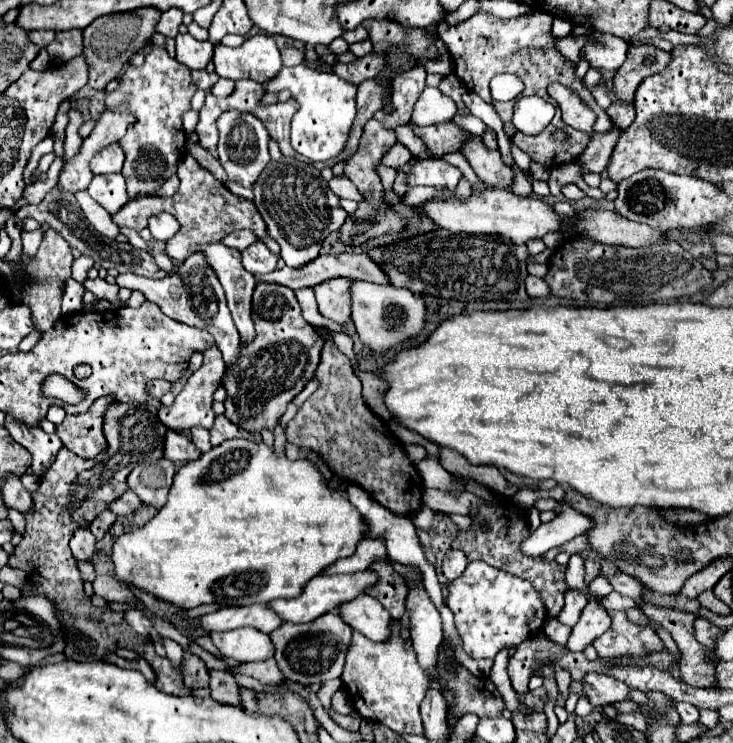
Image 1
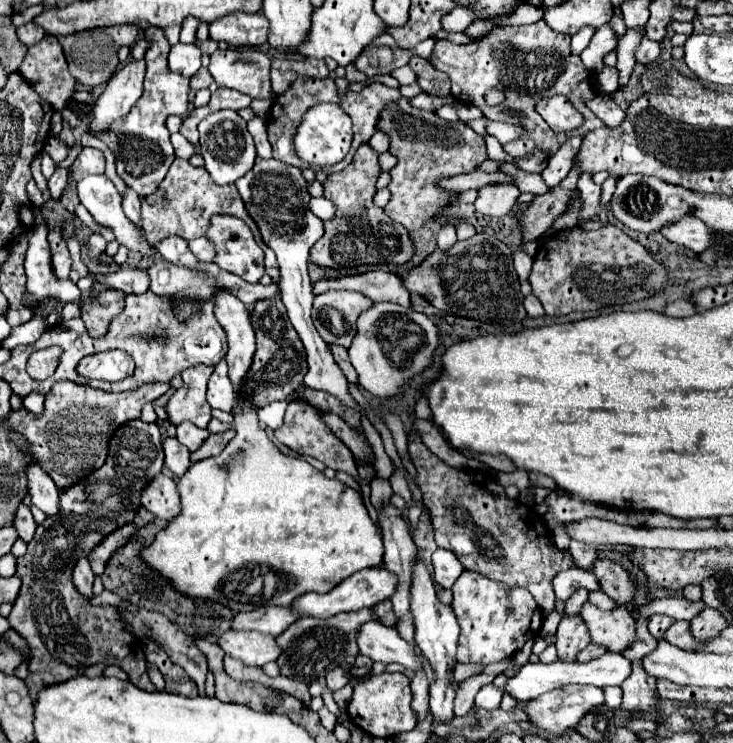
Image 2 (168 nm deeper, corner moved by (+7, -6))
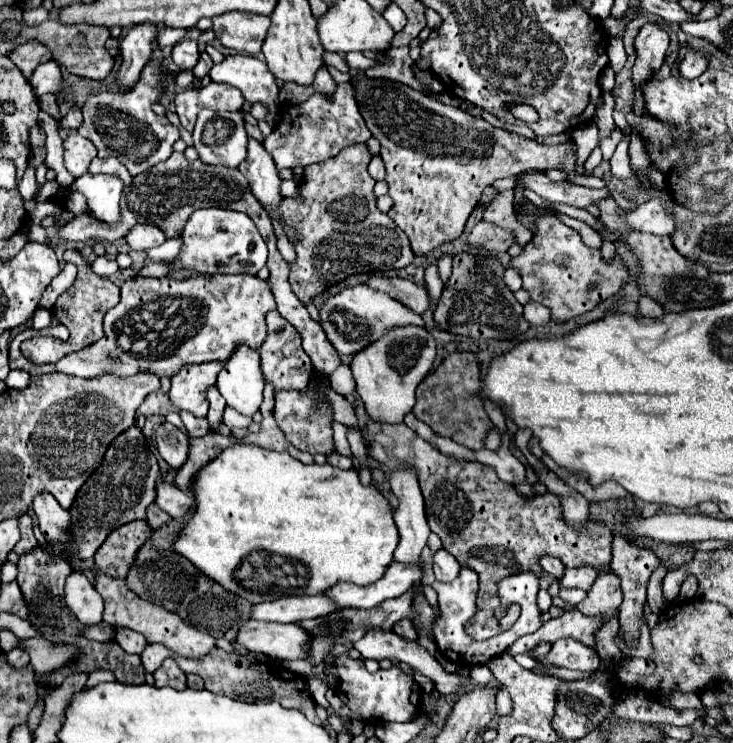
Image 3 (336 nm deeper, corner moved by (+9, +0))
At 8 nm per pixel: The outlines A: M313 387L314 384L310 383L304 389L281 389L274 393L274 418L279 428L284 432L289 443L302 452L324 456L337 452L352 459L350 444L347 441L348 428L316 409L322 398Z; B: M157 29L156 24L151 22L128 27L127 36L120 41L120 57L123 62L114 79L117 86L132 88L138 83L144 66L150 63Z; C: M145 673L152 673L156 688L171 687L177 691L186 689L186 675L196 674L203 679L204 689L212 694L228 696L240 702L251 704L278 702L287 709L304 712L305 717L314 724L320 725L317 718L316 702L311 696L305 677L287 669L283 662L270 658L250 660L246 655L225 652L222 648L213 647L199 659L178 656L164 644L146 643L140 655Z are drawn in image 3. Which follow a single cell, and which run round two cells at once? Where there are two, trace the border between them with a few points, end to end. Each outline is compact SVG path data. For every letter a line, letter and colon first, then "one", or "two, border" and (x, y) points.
A: two, border (334, 421), (331, 424), (331, 428), (332, 441), (336, 451)
B: one
C: two, border (152, 673), (166, 658), (170, 658), (185, 675)

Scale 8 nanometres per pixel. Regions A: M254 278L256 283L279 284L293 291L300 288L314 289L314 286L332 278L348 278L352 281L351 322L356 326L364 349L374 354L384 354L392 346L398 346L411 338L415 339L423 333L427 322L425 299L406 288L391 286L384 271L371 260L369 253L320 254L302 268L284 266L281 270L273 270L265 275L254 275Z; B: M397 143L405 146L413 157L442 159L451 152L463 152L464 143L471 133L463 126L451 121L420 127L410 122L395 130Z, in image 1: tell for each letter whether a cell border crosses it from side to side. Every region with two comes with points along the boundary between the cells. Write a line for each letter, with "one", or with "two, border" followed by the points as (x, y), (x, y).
A: two, border (352, 281), (362, 280), (389, 285)
B: two, border (408, 123), (409, 127), (423, 143), (429, 156)

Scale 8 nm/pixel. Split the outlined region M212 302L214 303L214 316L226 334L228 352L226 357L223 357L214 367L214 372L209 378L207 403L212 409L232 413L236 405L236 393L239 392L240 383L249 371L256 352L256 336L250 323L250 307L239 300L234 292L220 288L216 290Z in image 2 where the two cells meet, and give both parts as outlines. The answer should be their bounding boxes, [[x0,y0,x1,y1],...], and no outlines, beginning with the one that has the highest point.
[[214,288,256,392],[207,357,236,413]]

